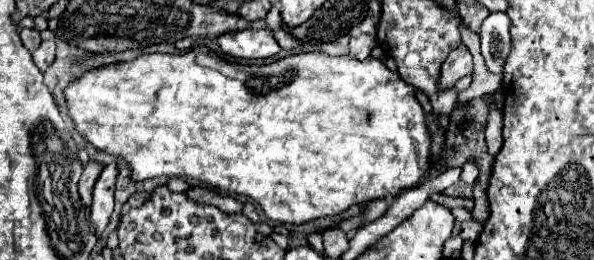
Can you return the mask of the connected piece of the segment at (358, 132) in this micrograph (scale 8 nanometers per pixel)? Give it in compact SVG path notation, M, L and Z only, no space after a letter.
M201 45L185 53L141 55L129 63L91 69L83 73L75 83L71 83L65 89L65 95L67 95L69 115L75 121L77 131L97 149L125 159L131 165L133 179L145 181L161 175L199 179L203 183L217 187L223 193L237 193L237 195L251 197L261 205L261 209L269 219L279 223L303 225L319 217L339 215L353 205L363 205L375 199L383 199L387 195L397 197L401 191L421 185L431 169L431 137L427 133L425 113L415 97L415 87L405 83L397 73L387 69L375 57L367 57L365 61L359 61L351 55L329 57L325 53L303 53L303 55L289 55L269 65L239 65L221 59L215 51Z

